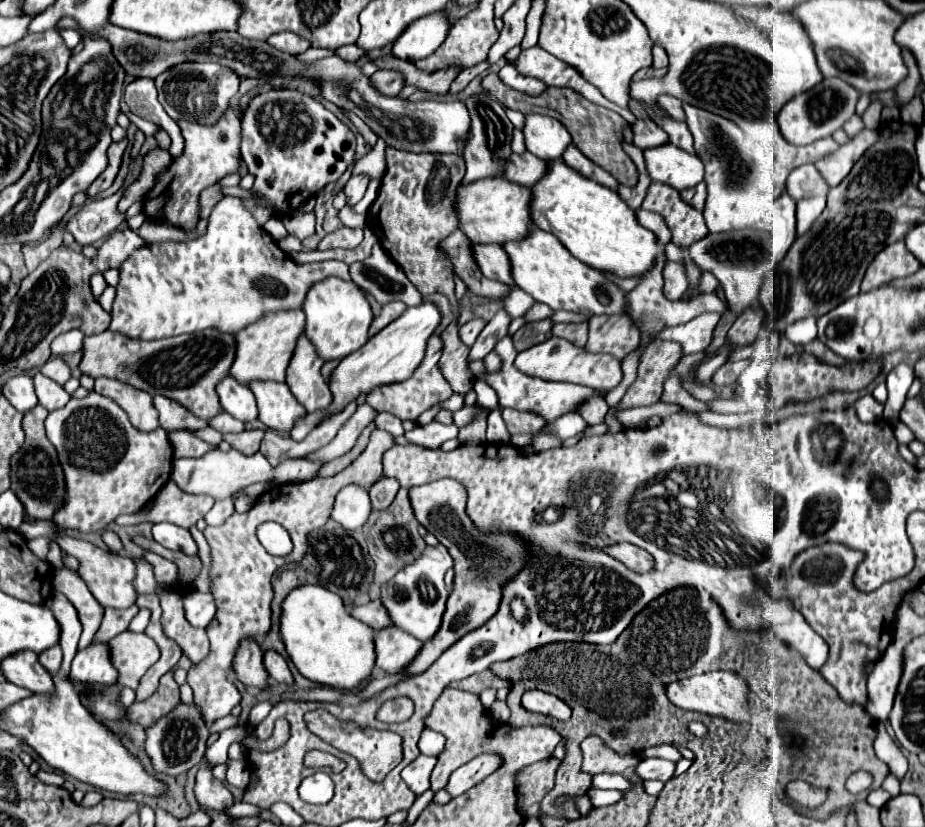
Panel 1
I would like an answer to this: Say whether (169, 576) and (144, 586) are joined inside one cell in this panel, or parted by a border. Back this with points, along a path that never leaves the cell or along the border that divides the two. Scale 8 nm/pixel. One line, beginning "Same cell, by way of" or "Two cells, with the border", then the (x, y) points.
Two cells, with the border (141, 557), (141, 559), (145, 561), (145, 563), (148, 563), (153, 568), (154, 578), (156, 579), (157, 583)

